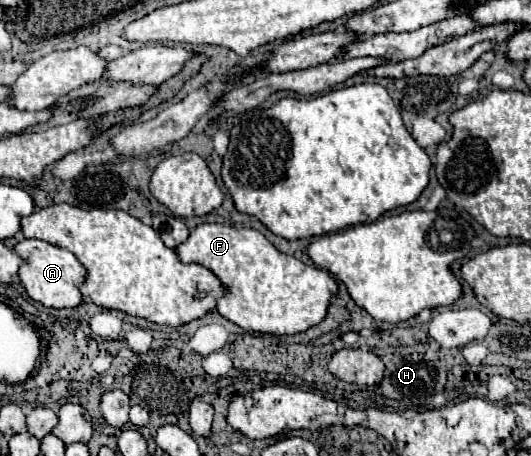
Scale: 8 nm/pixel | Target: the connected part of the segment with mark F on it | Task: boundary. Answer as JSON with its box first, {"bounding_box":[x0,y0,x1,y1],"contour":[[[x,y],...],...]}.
{"bounding_box":[175,224,339,336],"contour":[[[199,224],[175,252],[181,262],[197,262],[215,272],[215,276],[229,288],[217,302],[217,312],[247,332],[277,336],[305,332],[327,316],[331,298],[339,288],[329,272],[279,252],[253,228]]]}

